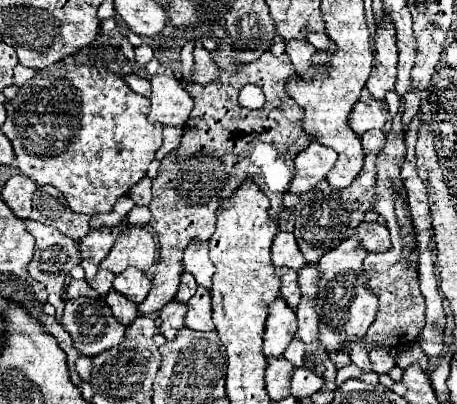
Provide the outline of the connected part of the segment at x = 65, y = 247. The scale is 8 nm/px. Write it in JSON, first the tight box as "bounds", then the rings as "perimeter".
{"bounds":[26,220,80,308],"perimeter":[[[26,220],[26,230],[34,236],[36,240],[36,248],[34,248],[34,256],[30,260],[30,266],[28,266],[28,272],[30,272],[30,278],[32,280],[38,280],[46,286],[46,292],[48,292],[48,302],[58,308],[58,306],[64,306],[62,302],[62,292],[64,292],[64,286],[66,286],[66,278],[68,278],[68,272],[70,268],[74,268],[76,264],[80,264],[80,244],[72,238],[66,238],[64,234],[60,234],[56,228],[52,226],[46,226],[46,224],[40,224],[40,222],[34,222],[34,220]]]}

